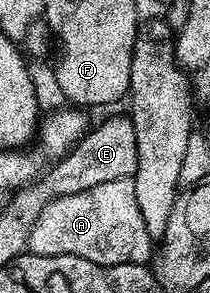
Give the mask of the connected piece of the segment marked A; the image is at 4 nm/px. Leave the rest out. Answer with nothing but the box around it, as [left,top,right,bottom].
[28,178,153,266]

